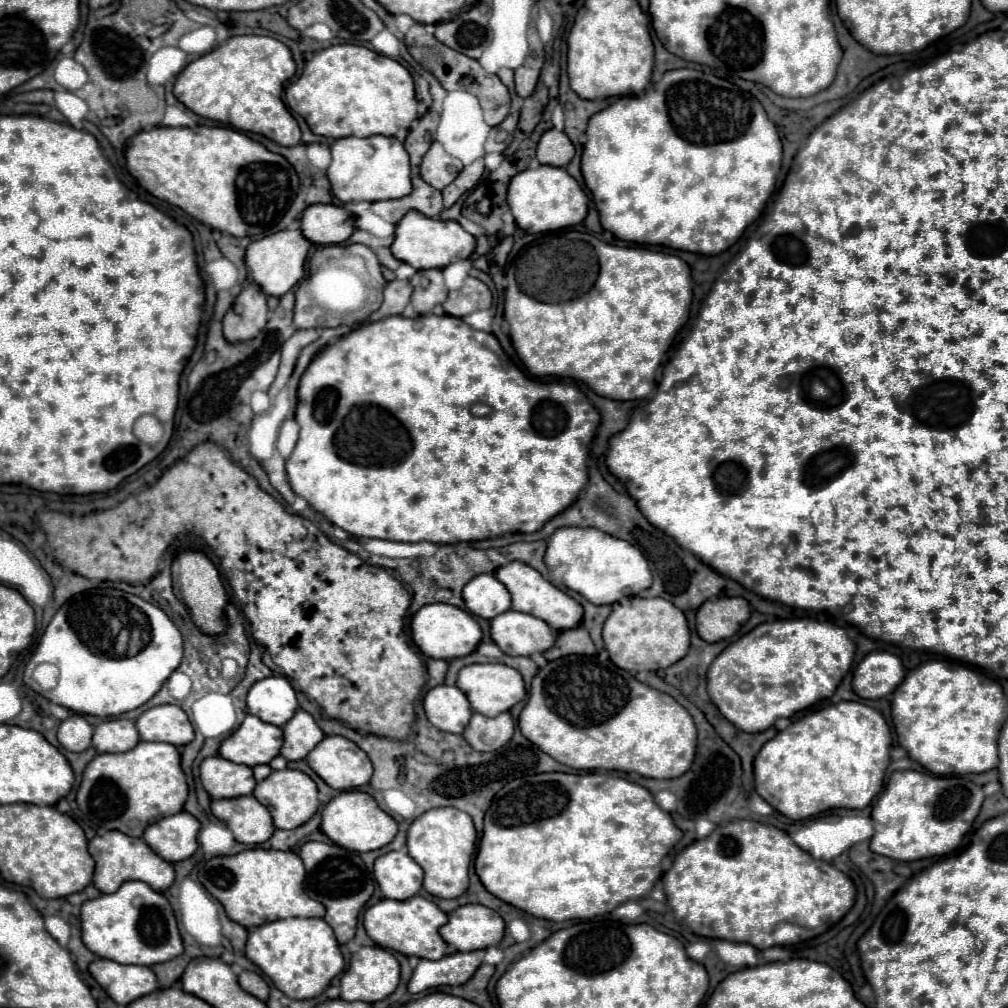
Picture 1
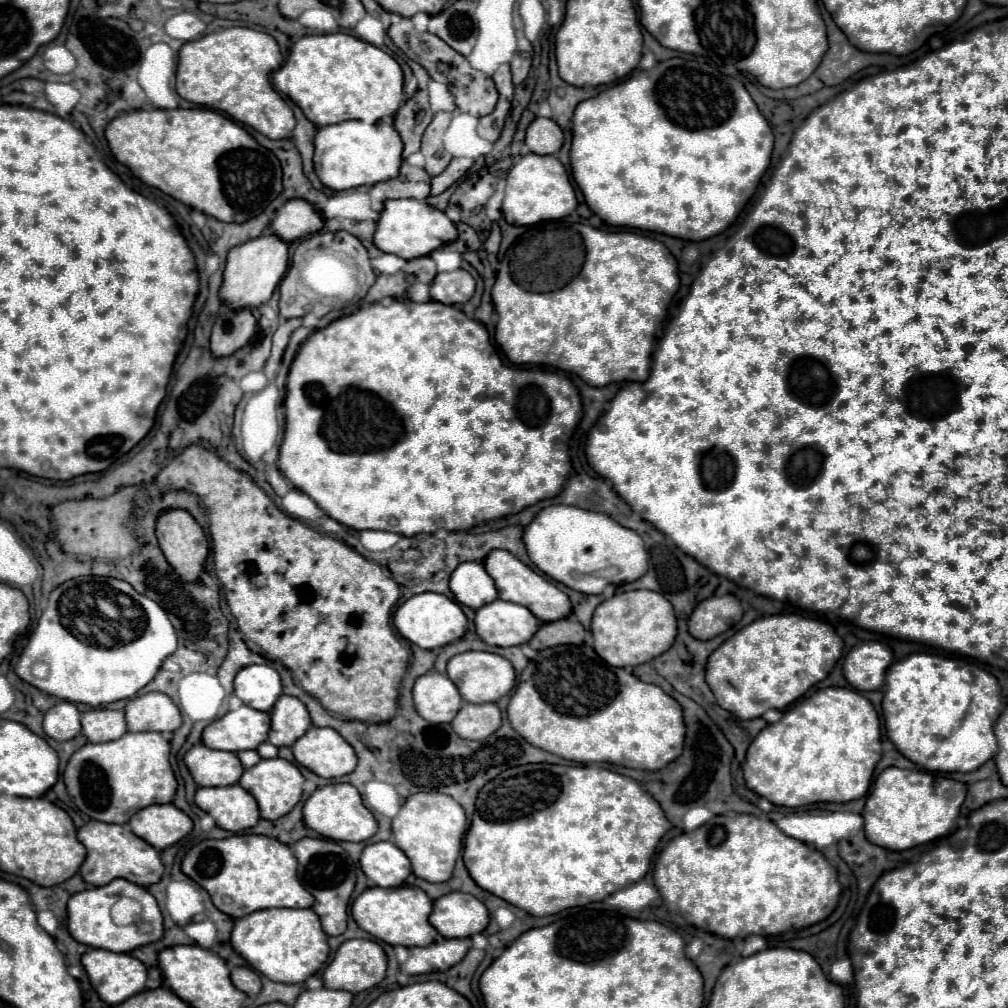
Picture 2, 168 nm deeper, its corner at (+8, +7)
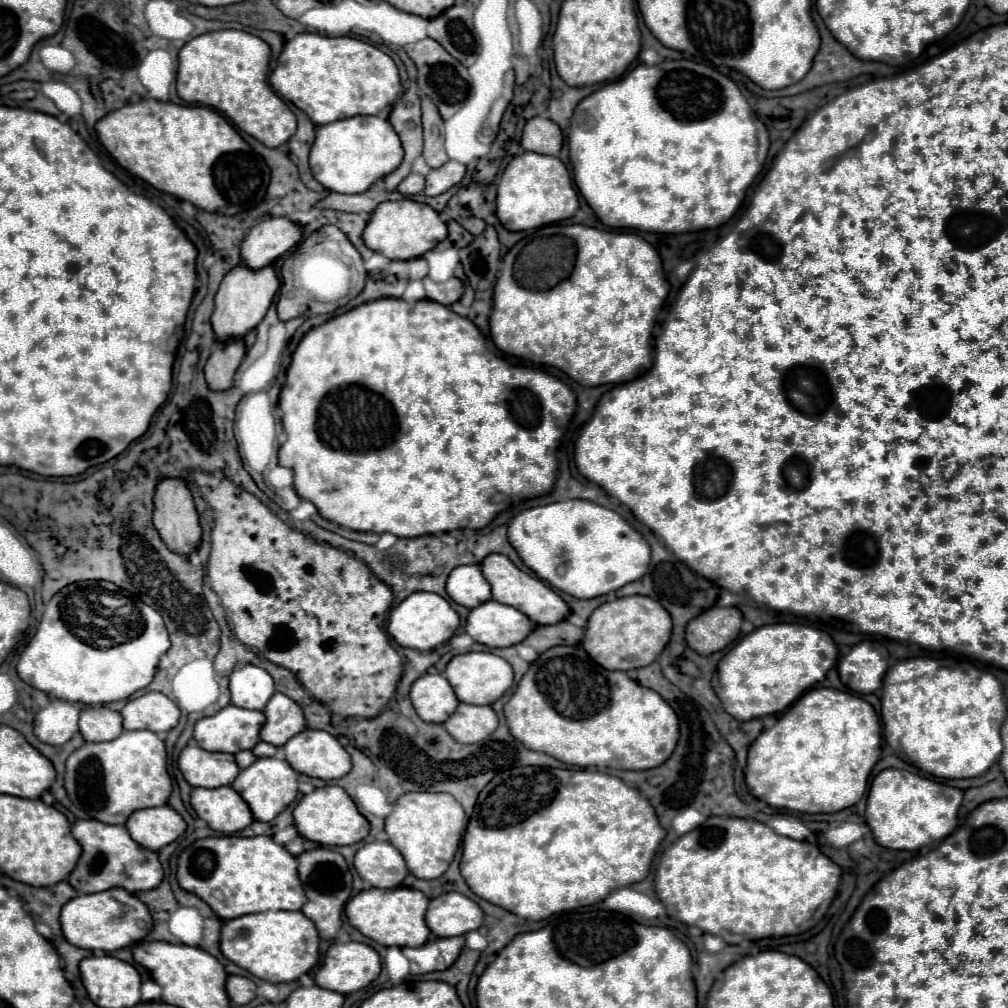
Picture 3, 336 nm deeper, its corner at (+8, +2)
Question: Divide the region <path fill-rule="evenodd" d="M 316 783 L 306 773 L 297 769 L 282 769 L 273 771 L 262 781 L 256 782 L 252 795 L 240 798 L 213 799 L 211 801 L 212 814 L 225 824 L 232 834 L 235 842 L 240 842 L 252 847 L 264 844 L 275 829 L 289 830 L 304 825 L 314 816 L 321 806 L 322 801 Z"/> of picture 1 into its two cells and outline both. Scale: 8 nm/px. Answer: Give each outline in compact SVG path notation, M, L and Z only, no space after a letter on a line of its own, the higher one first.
M289 768L272 770L266 779L257 781L256 787L253 787L252 796L268 809L274 822L274 828L281 830L296 829L300 825L304 825L316 814L322 804L322 801L318 801L321 796L315 781L306 773Z
M252 795L213 799L210 807L218 823L225 824L234 834L235 842L255 847L264 844L274 834L274 822L268 809Z

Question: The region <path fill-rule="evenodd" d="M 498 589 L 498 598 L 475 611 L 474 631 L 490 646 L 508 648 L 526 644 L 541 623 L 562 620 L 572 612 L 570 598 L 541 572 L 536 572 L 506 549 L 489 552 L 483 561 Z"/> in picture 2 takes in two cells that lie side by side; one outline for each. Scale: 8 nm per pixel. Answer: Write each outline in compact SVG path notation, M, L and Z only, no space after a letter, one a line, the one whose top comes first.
M499 549L489 552L483 561L486 572L490 575L498 589L498 598L504 601L520 604L528 608L532 615L539 618L541 623L562 620L572 612L570 598L562 590L558 589L555 583L541 572L536 572L527 564L516 558L506 549Z
M496 598L494 602L486 604L483 608L475 611L474 631L484 643L490 646L508 648L511 646L520 646L526 644L540 628L541 621L532 612L512 602L504 601L501 598Z

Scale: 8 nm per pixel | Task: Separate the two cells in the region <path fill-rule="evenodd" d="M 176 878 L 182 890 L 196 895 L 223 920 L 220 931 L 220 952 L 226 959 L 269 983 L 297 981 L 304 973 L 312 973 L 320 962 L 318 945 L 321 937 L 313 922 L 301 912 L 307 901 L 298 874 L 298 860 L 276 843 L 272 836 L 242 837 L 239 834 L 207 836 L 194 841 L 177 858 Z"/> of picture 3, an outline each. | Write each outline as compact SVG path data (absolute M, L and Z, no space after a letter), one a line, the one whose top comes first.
M238 833L221 837L207 836L186 847L177 860L178 886L205 901L213 913L223 921L263 911L301 911L307 901L299 879L297 857L288 852L284 843L276 843L272 836L242 837Z
M263 911L223 921L220 931L220 952L226 959L269 983L297 981L304 973L312 973L320 962L318 945L321 942L313 922L301 911Z

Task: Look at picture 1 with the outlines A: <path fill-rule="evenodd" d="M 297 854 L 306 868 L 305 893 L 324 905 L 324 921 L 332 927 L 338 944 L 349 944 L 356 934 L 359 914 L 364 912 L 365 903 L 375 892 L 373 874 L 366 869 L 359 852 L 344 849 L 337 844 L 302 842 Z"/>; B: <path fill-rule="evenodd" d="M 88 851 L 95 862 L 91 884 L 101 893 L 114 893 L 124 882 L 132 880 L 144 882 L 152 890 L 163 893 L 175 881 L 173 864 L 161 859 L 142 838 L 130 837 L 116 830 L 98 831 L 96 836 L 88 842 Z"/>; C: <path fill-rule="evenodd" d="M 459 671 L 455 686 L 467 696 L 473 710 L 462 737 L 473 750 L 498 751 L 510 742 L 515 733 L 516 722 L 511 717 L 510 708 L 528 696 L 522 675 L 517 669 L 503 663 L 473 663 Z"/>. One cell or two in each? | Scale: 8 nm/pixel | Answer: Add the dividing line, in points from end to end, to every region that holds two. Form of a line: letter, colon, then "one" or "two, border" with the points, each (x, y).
A: one
B: one
C: two, border (508, 711), (504, 710), (495, 715), (473, 712)

